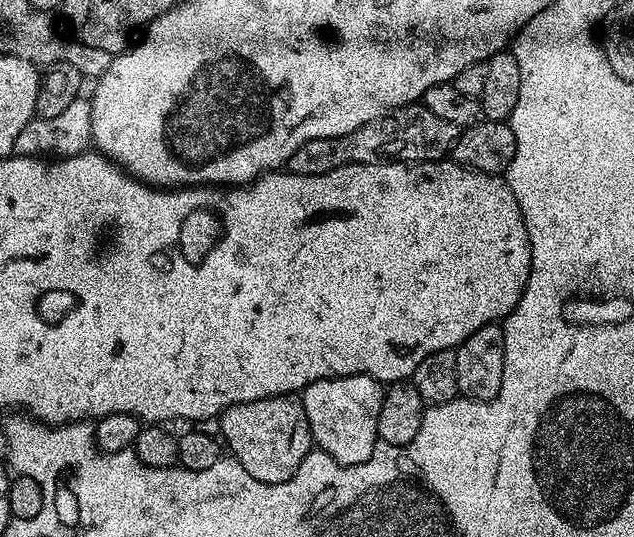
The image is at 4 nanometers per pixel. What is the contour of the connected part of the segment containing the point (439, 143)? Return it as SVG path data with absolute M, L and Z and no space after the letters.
M424 102L392 108L379 118L335 138L311 138L291 154L288 171L300 176L327 174L339 166L348 164L379 164L382 162L420 162L439 160L450 155L459 129L444 118L438 118L427 110Z

